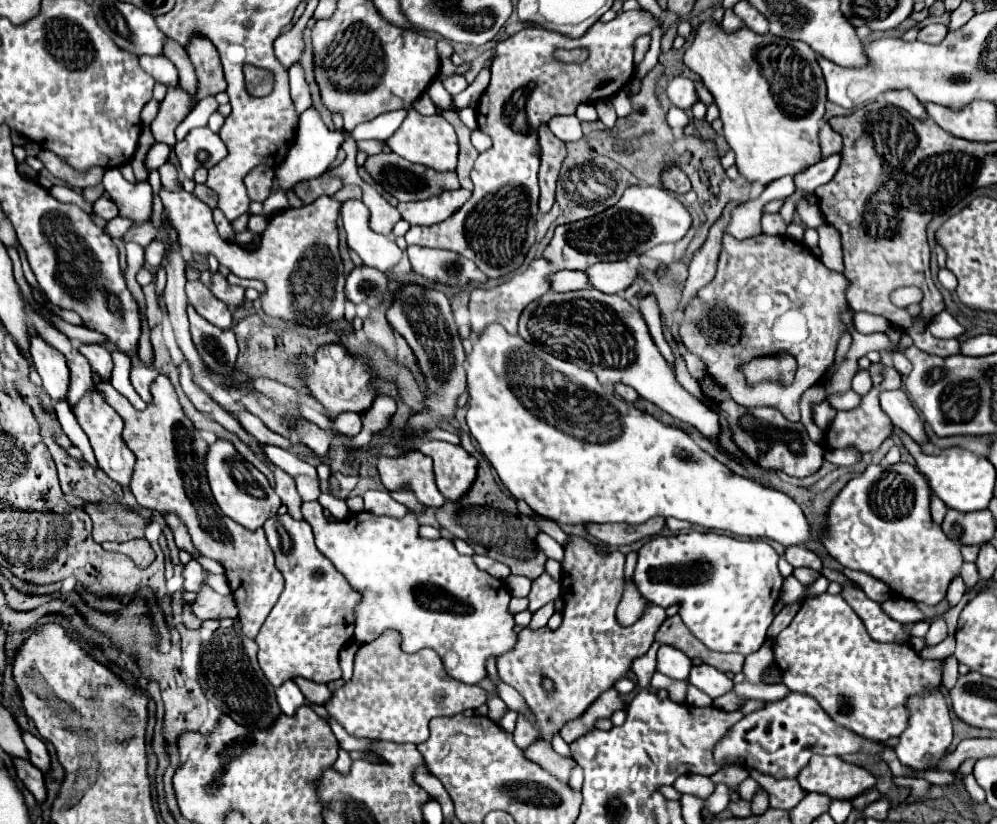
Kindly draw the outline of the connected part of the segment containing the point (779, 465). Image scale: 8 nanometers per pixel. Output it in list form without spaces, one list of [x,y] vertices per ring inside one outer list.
[[[720,401],[720,409],[728,413],[730,431],[738,447],[760,467],[764,469],[782,469],[794,477],[806,477],[820,469],[824,459],[824,449],[818,443],[812,443],[806,427],[802,423],[790,423],[772,407],[742,407],[736,401]]]

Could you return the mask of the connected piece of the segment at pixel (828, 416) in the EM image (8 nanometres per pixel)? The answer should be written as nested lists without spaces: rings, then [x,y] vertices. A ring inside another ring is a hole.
[[[826,399],[820,401],[820,403],[816,403],[812,407],[812,419],[814,419],[814,423],[826,423],[826,429],[830,427],[830,423],[832,423],[834,417],[836,417],[836,409]]]

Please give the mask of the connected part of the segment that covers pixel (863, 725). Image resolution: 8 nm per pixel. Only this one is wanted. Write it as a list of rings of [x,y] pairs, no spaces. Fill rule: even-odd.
[[[822,593],[814,599],[806,599],[792,619],[792,623],[774,639],[776,665],[782,671],[782,681],[790,691],[798,691],[814,697],[836,723],[868,735],[868,739],[892,739],[898,737],[908,727],[906,699],[922,691],[926,685],[940,685],[942,659],[922,659],[906,643],[878,643],[874,641],[860,617],[844,603],[840,595]]]

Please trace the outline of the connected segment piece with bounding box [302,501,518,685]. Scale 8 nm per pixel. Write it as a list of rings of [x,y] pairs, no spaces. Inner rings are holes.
[[[308,501],[302,503],[302,515],[314,529],[316,547],[334,563],[352,589],[360,593],[360,601],[354,607],[354,617],[358,621],[354,639],[358,639],[358,643],[376,639],[384,629],[396,629],[402,633],[404,653],[416,653],[424,647],[430,647],[440,655],[450,677],[470,685],[488,677],[486,661],[490,657],[504,655],[516,647],[518,635],[514,631],[514,615],[508,611],[510,591],[506,583],[478,569],[472,557],[460,555],[450,539],[440,537],[432,541],[420,537],[412,513],[408,513],[404,519],[394,519],[360,511],[348,515],[344,521],[328,521],[322,515],[320,503]]]

